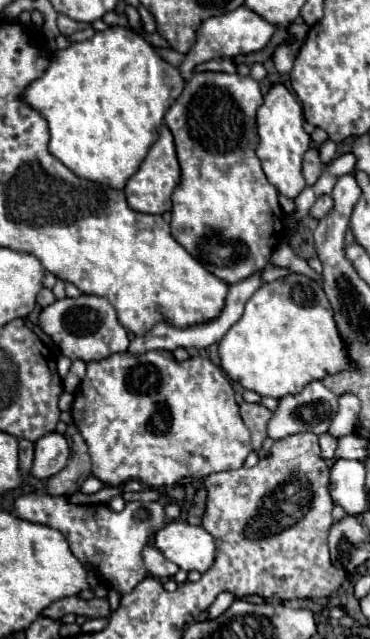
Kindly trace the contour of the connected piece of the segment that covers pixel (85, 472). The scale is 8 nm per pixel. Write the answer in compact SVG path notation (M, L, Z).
M68 425L66 439L70 443L72 455L70 455L64 471L60 471L58 475L48 479L48 483L46 483L48 495L74 495L76 491L80 491L84 479L90 477L88 447L86 447L82 435L78 433L76 425Z

